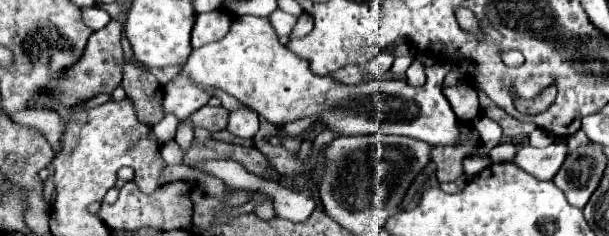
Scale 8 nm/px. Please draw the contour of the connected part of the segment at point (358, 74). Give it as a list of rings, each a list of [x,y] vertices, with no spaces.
[[[344,66],[336,72],[332,72],[330,76],[334,76],[336,80],[340,80],[344,84],[358,84],[360,80],[364,80],[364,72],[360,66]]]

